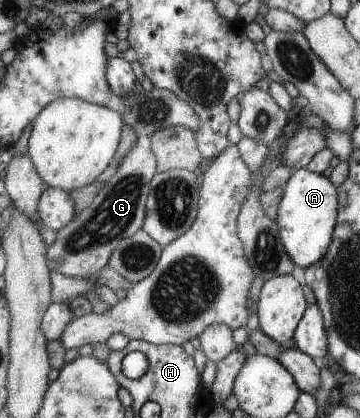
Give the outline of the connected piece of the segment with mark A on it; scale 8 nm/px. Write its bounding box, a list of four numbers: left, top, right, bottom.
[275,167,337,267]

